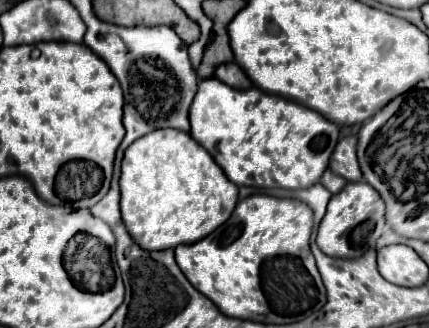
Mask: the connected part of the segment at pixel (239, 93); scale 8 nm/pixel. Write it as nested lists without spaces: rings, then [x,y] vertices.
[[[205,78],[199,82],[199,90],[189,108],[191,136],[215,158],[223,168],[227,178],[237,186],[281,186],[281,188],[309,188],[319,182],[321,174],[327,170],[327,162],[339,142],[339,126],[321,118],[319,112],[287,100],[283,96],[271,96],[259,88],[235,90],[217,78]]]

